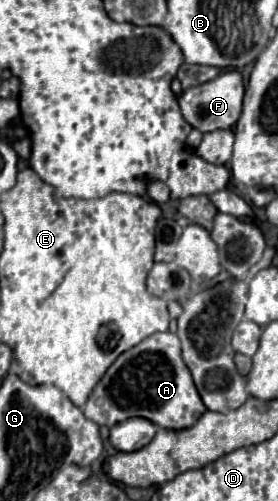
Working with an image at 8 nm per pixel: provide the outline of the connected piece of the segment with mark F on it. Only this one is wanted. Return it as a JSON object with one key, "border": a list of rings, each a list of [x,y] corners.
{"border":[[[225,71],[209,83],[189,87],[187,91],[183,91],[179,95],[179,105],[181,105],[183,117],[187,119],[187,123],[191,127],[199,129],[201,133],[209,133],[209,131],[217,131],[217,129],[233,129],[235,127],[237,119],[241,117],[243,95],[245,95],[245,85],[243,85],[241,73],[239,71]]]}

